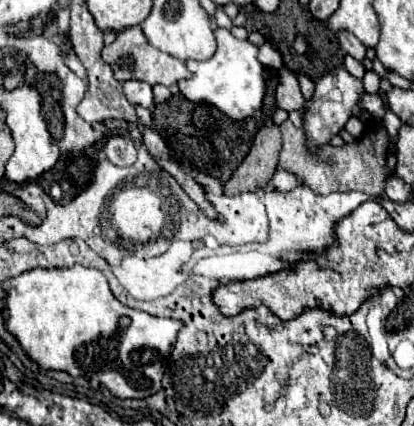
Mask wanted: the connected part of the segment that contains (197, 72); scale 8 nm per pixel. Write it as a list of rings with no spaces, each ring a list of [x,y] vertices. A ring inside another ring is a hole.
[[[215,28],[217,52],[213,58],[205,62],[187,62],[193,78],[181,80],[179,90],[191,102],[205,102],[209,106],[219,108],[229,118],[241,122],[255,114],[265,96],[265,80],[263,80],[263,64],[257,60],[257,46],[249,40],[237,40],[229,30]]]

